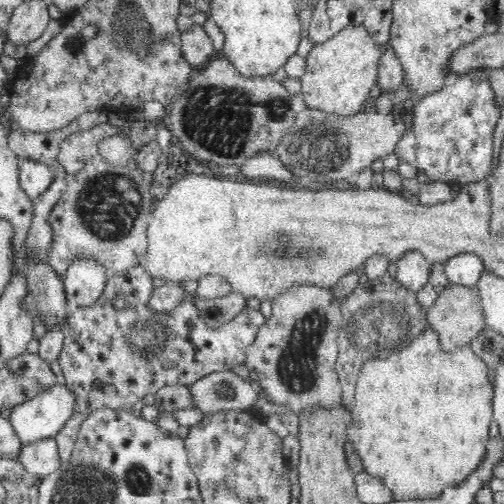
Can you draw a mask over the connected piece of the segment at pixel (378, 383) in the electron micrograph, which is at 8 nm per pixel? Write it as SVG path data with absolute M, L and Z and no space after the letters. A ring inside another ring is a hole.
M431 326L414 334L413 340L409 344L402 345L389 353L388 356L372 357L362 365L360 376L358 376L358 384L355 384L355 402L350 407L352 421L347 426L347 438L358 452L358 455L362 457L365 471L372 474L372 476L381 478L384 484L392 489L396 501L436 498L444 490L444 486L462 482L476 468L480 458L484 456L488 440L491 438L490 424L492 424L492 418L494 419L493 387L490 384L488 372L488 365L476 354L470 342L454 346L450 350L444 350L440 348L439 336Z

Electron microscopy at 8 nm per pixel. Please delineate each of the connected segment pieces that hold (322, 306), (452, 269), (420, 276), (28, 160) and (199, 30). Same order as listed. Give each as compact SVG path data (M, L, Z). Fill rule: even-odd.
M315 283L294 284L292 286L288 286L286 290L280 292L280 294L276 294L276 296L271 299L271 314L268 316L268 318L265 318L262 324L260 324L254 340L252 340L252 342L247 346L245 350L245 361L253 383L258 385L260 388L263 388L263 390L268 394L271 400L274 401L274 403L284 405L297 414L299 411L307 408L309 405L316 405L317 403L320 403L320 405L332 407L333 405L338 405L342 401L343 392L341 390L340 382L337 379L334 366L337 356L337 338L339 334L339 325L342 322L340 303L341 300L335 294L333 289L322 288L320 286L316 286Z
M464 253L448 259L445 263L445 271L449 282L472 287L488 270L481 256Z
M408 250L395 259L397 273L394 281L398 281L413 292L428 283L430 263L419 250Z
M22 156L18 160L18 184L29 198L44 192L52 180L52 168L32 157Z
M193 25L190 30L184 31L181 42L183 55L195 70L208 62L216 51L203 26Z

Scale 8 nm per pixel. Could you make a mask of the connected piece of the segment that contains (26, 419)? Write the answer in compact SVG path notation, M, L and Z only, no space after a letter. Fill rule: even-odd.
M56 384L11 410L11 423L23 445L54 438L74 414L78 397L64 384Z

